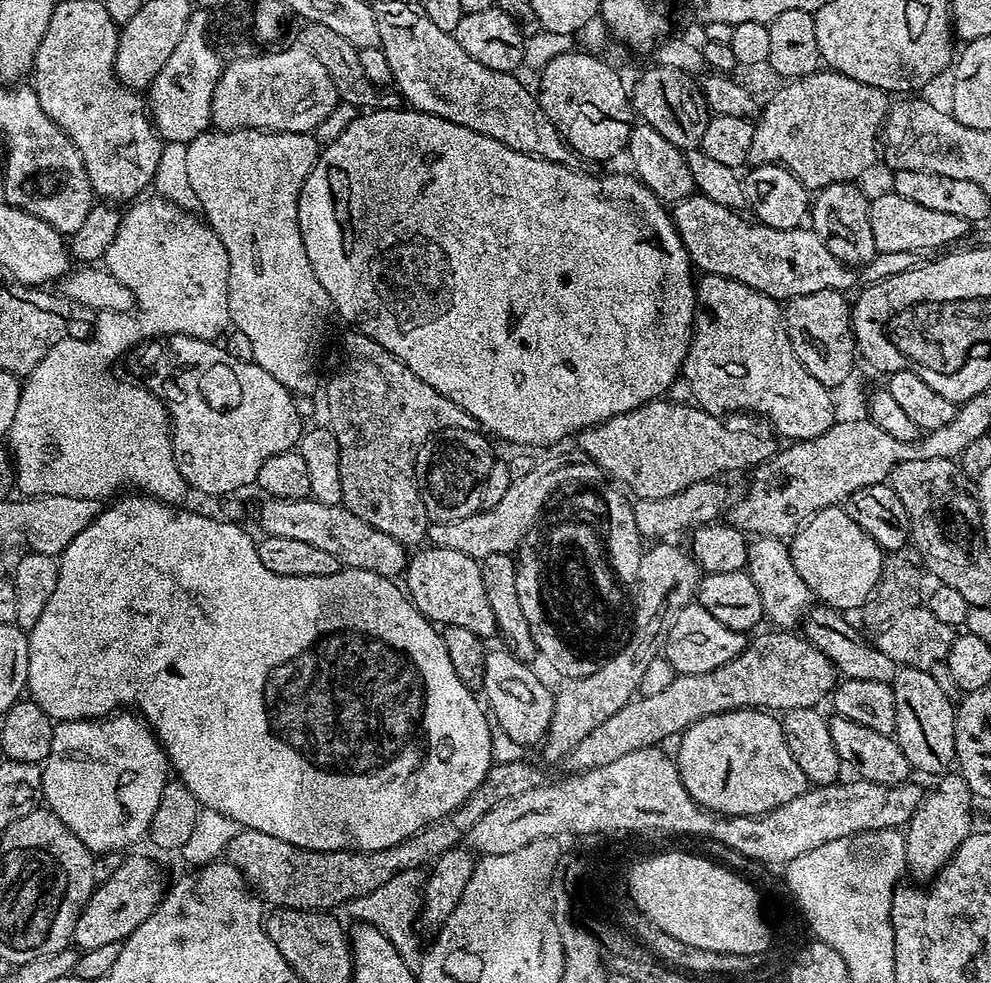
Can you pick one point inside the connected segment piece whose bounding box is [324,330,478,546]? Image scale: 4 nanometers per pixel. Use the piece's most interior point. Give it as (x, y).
(380, 412)

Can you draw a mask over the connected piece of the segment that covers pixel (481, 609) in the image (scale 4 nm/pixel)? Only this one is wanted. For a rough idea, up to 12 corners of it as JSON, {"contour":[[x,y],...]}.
{"contour":[[424,546],[402,573],[433,624],[497,635],[480,561]]}

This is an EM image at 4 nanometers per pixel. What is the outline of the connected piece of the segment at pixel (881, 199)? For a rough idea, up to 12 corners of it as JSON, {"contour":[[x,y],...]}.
{"contour":[[885,190],[871,197],[877,252],[944,250],[967,234],[958,214]]}

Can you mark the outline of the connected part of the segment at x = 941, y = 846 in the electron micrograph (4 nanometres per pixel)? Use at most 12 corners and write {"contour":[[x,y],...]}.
{"contour":[[945,775],[904,832],[906,872],[931,882],[972,835],[974,797]]}

